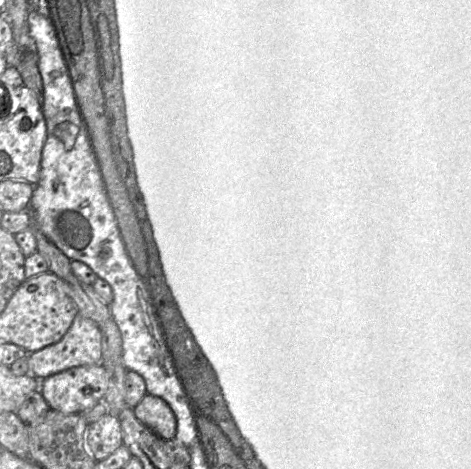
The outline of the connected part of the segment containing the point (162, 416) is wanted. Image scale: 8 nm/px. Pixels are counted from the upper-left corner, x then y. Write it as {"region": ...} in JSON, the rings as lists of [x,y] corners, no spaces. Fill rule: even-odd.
{"region":[[[145,394],[133,408],[136,418],[163,439],[173,439],[176,418],[169,405],[160,397]]]}

